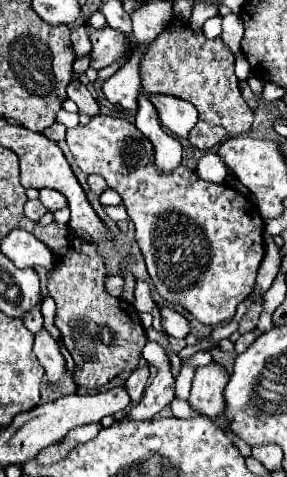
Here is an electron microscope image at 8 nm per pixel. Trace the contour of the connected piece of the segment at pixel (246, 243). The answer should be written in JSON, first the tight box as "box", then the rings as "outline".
{"box":[67,116,265,326],"outline":[[[95,116],[87,126],[75,126],[67,130],[67,146],[85,174],[99,174],[107,184],[119,192],[129,212],[131,222],[137,228],[137,244],[145,256],[147,272],[157,292],[171,304],[179,304],[199,322],[217,326],[233,320],[237,306],[255,290],[257,270],[265,252],[263,218],[255,202],[241,192],[225,186],[201,180],[193,170],[179,166],[171,176],[159,176],[153,164],[153,144],[145,138],[135,124],[115,116]]]}

